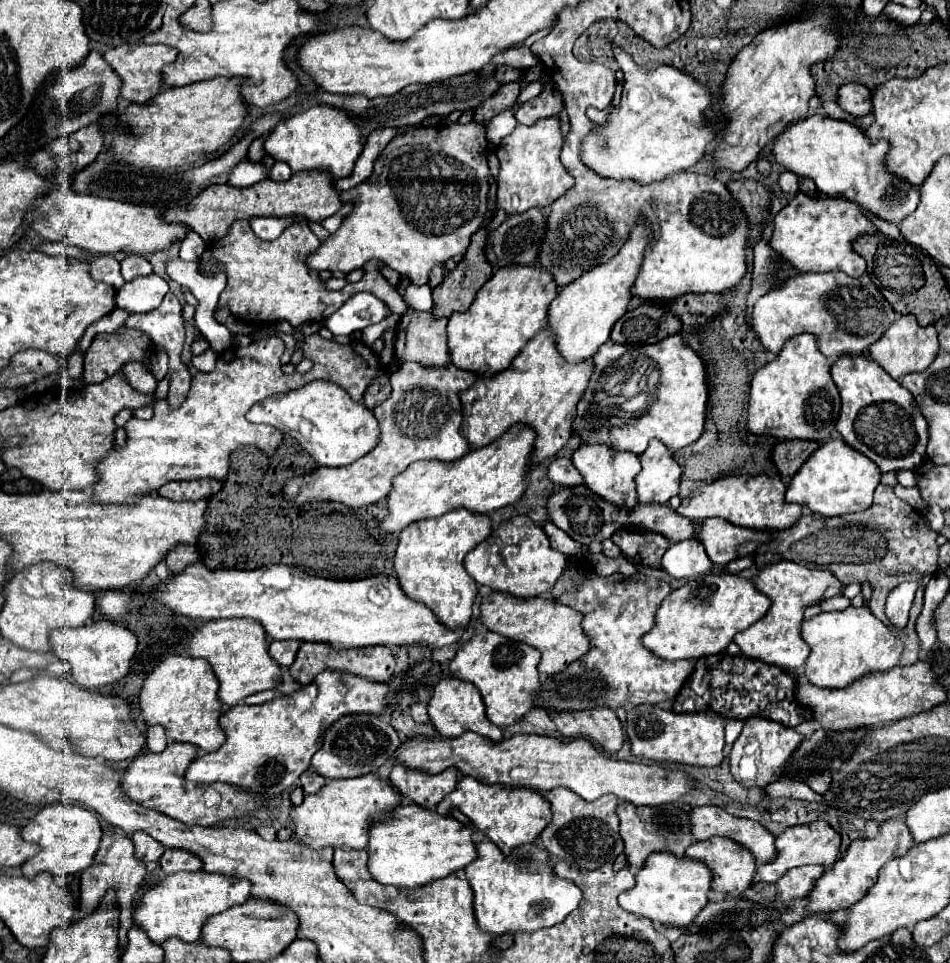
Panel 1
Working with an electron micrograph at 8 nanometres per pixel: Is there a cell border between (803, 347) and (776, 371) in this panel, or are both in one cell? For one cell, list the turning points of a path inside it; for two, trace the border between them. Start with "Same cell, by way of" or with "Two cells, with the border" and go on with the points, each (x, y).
Same cell, by way of (811, 361)

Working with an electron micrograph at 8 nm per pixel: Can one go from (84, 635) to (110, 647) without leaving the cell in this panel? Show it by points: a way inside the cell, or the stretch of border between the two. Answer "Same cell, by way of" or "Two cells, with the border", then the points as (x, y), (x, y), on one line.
Same cell, by way of (108, 639)

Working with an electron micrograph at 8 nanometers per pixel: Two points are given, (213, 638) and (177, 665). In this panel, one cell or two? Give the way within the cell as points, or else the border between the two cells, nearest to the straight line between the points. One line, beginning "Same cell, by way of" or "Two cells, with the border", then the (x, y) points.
Two cells, with the border (188, 653), (190, 657), (205, 658), (206, 661), (210, 662), (220, 684), (218, 697), (225, 707)

